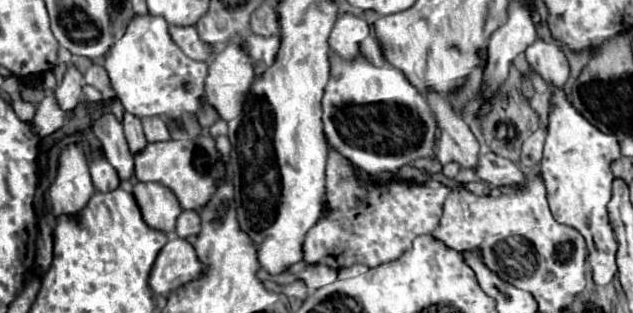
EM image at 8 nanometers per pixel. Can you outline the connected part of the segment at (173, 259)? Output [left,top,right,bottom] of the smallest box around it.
[148,238,202,296]

